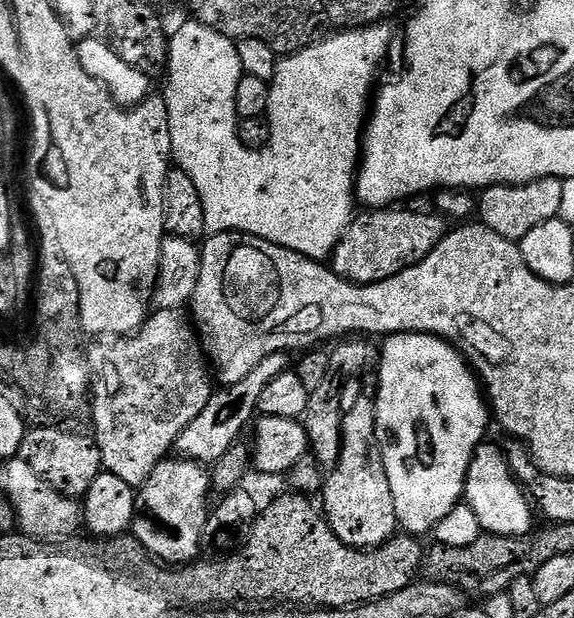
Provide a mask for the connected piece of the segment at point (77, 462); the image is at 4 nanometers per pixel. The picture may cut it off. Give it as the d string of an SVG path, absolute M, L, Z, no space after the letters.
M42 426L39 430L31 429L26 436L24 450L33 470L45 482L75 500L85 499L93 482L104 473L102 453L98 443L89 433L87 434L73 434L70 430L57 430L54 426Z

